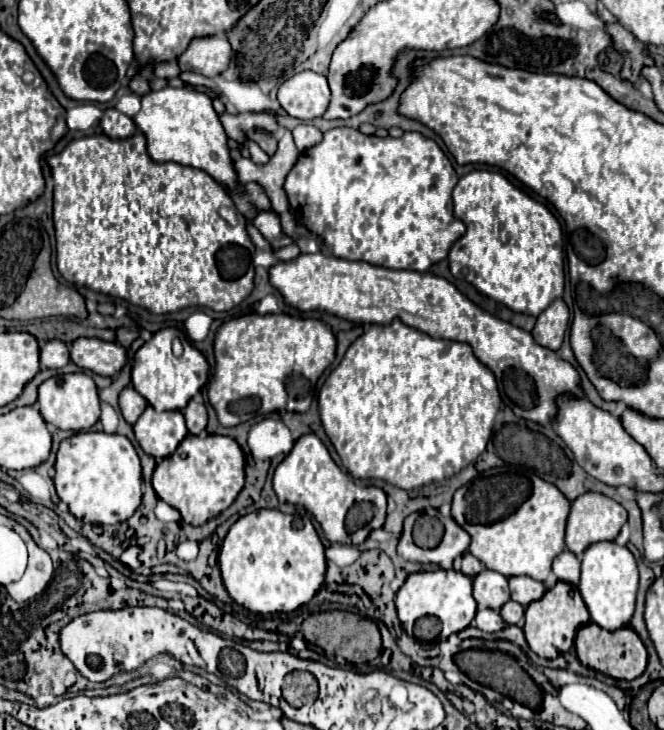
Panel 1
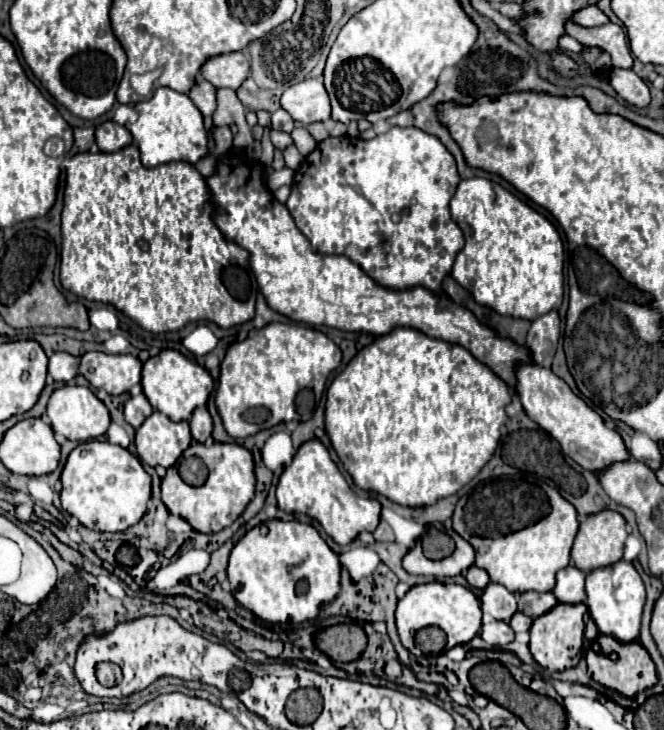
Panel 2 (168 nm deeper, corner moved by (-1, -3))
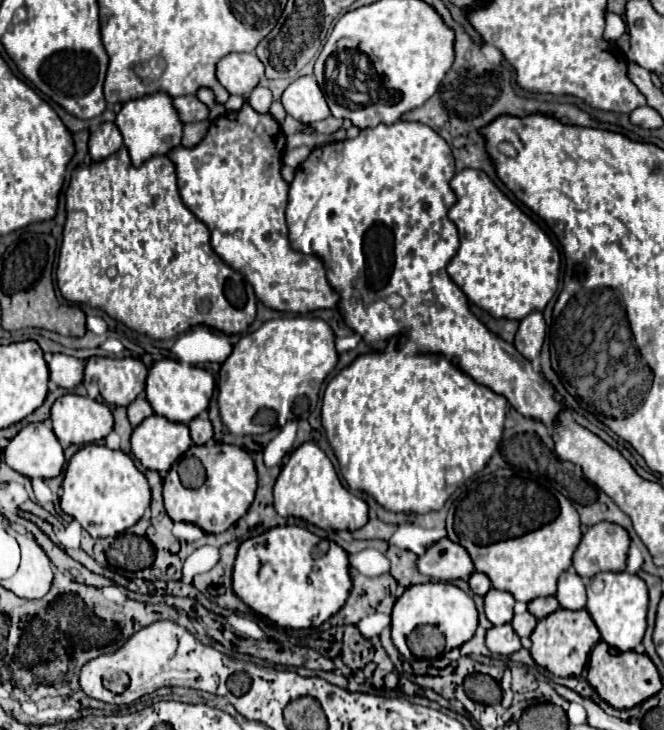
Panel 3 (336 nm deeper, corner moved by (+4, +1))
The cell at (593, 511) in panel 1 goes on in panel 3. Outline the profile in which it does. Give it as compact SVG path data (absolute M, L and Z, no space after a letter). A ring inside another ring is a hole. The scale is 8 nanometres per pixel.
M603 520L583 532L581 544L573 554L573 568L583 580L589 580L597 572L621 572L625 570L627 550L629 534L625 528Z

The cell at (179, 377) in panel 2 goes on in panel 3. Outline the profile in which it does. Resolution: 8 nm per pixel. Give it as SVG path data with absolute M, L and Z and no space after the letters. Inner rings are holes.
M171 358L155 360L149 368L145 382L145 394L155 414L165 416L171 422L183 422L183 424L193 420L199 412L207 410L213 390L215 390L215 378L211 372L199 366L181 364L179 360L171 360Z

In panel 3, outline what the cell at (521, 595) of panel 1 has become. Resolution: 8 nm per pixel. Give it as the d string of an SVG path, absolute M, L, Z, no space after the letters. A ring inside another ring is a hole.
M545 596L545 598L537 598L537 600L531 600L527 604L527 610L537 616L537 618L545 618L547 614L555 612L559 608L559 602L555 600L555 596Z

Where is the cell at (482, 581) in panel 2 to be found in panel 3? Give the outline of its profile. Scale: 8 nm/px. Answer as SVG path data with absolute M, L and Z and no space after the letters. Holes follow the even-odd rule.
M473 572L473 576L469 578L469 588L473 590L473 594L485 596L491 588L491 580L483 572Z

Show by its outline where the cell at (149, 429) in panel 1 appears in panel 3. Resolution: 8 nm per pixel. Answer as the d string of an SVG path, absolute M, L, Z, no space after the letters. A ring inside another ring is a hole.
M163 416L145 418L131 436L133 456L149 470L165 474L191 446L187 424L169 422Z

